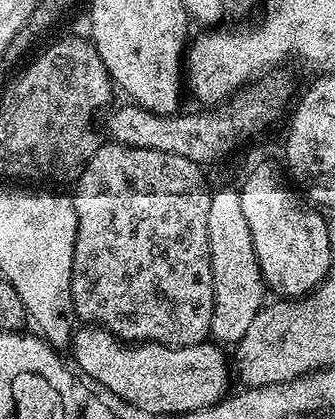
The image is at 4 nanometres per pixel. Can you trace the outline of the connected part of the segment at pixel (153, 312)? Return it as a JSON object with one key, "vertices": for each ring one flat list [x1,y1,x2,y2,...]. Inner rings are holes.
{"vertices":[[107,141,98,147,98,151,86,162,83,172,77,181,73,183,72,197,74,200,74,211,78,217,78,231,74,237,75,254,72,256,71,274,71,296,74,301,74,311,83,323,92,326,101,326,103,330,112,332,114,337,121,338,127,344,137,344,140,342,158,342,162,346,191,346,197,342,204,342,210,338,210,325,212,324,212,308,214,307,214,289,212,288,212,260,210,259,210,249,208,248,208,208,210,207,210,196,212,186,206,183,203,167,196,165,192,160,184,160,184,156,172,156,172,152,156,152,152,148,132,148,119,142]]}

